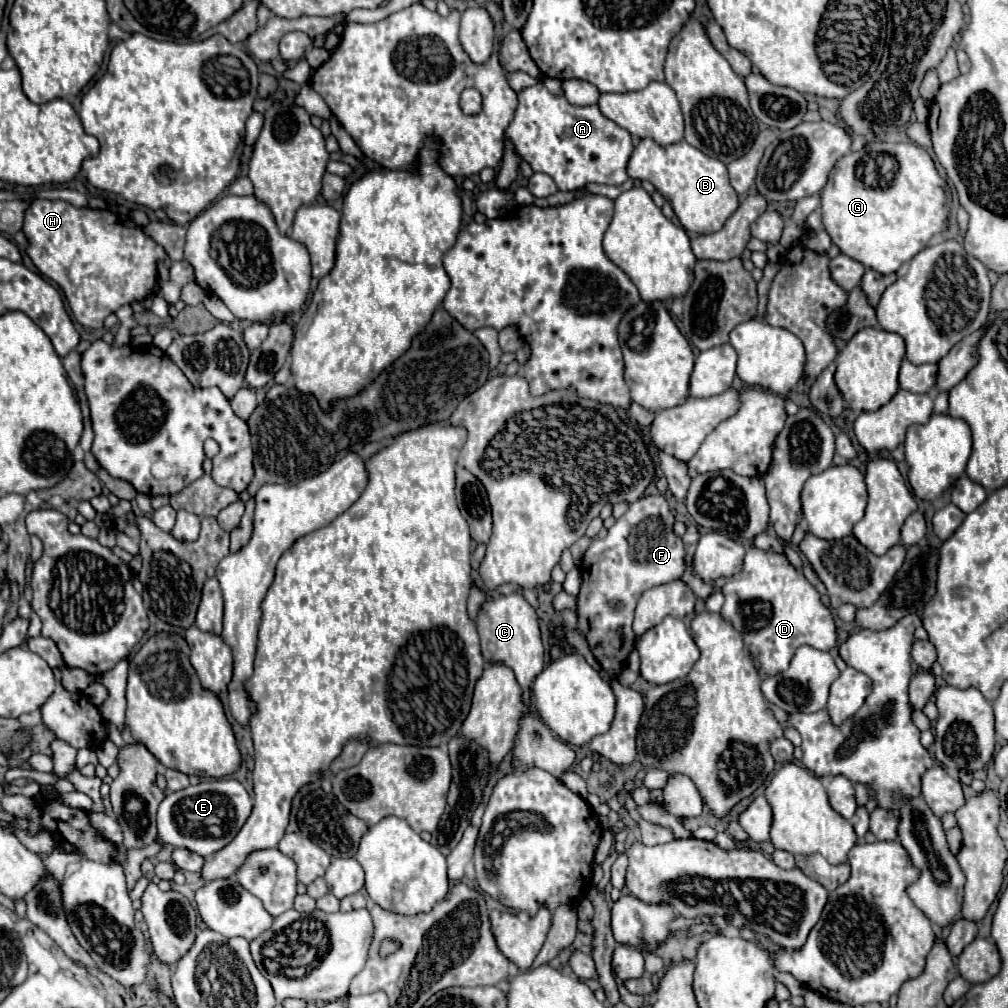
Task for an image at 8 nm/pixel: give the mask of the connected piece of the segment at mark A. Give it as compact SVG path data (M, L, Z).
M544 84L518 92L516 116L504 136L534 172L544 172L556 180L558 190L580 190L592 182L620 186L628 180L626 162L634 148L630 132L606 120L596 104L574 106L566 96L552 94Z

